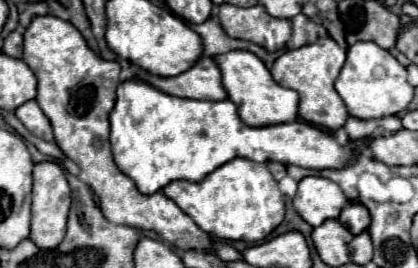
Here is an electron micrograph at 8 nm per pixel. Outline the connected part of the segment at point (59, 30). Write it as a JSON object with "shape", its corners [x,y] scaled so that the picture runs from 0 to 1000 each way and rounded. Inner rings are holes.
{"shape":[[[86,60],[72,97],[57,119],[57,209],[53,224],[67,239],[67,254],[86,276],[91,291],[91,351],[86,381],[100,403],[100,418],[115,433],[124,485],[129,485],[129,522],[144,545],[144,560],[158,575],[158,590],[177,597],[191,619],[191,664],[225,709],[225,724],[239,739],[239,776],[244,799],[268,828],[268,836],[301,836],[321,843],[335,858],[368,858],[392,903],[426,918],[431,933],[488,933],[498,940],[507,918],[507,888],[469,843],[469,828],[440,799],[407,739],[397,739],[388,716],[373,716],[364,731],[335,724],[321,679],[282,634],[282,619],[268,597],[263,567],[263,463],[258,463],[258,425],[273,403],[278,373],[278,321],[287,313],[287,239],[282,231],[254,231],[234,216],[201,157],[196,127],[158,75],[139,75],[134,60]]]}

